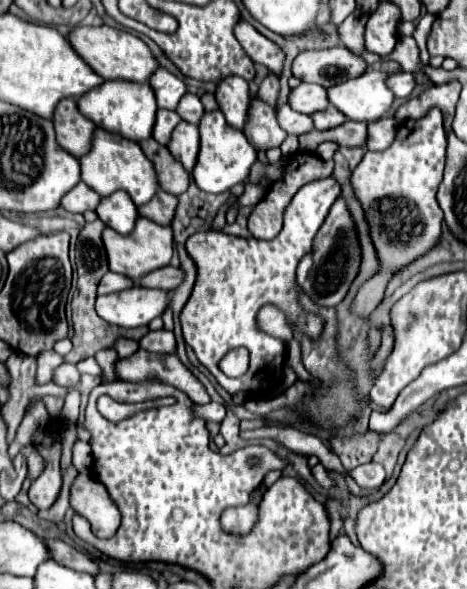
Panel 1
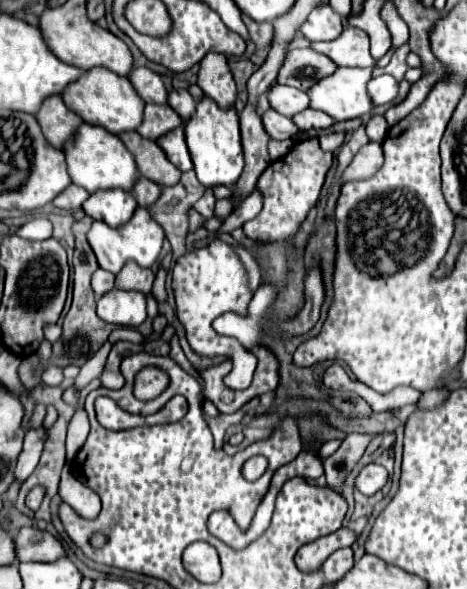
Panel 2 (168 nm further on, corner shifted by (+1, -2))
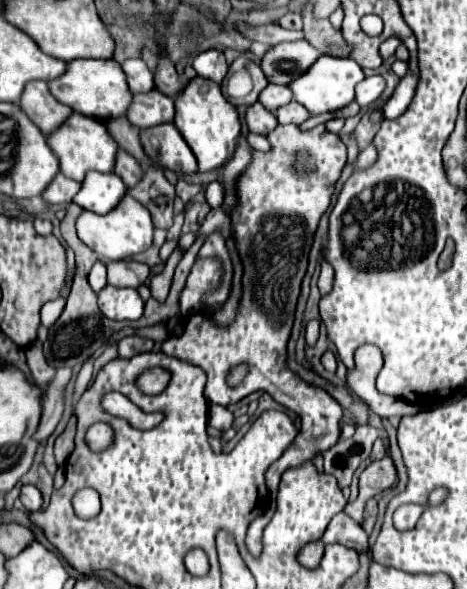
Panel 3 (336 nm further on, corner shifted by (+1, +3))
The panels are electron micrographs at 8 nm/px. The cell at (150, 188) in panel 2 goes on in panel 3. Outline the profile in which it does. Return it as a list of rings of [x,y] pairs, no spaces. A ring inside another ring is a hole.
[[[120,149],[120,153],[116,153],[114,171],[126,183],[126,187],[134,187],[140,181],[140,177],[142,177],[140,163],[130,153],[126,153],[124,149]]]

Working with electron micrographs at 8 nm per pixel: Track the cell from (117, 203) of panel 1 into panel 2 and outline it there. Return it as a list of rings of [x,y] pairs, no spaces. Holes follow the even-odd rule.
[[[98,190],[84,202],[84,212],[112,228],[124,226],[138,208],[136,198],[124,190]]]

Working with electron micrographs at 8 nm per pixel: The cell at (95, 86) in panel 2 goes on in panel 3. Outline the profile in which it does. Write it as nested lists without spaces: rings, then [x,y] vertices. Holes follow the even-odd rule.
[[[76,59],[68,61],[68,73],[64,77],[58,77],[56,81],[50,81],[50,93],[64,105],[72,107],[76,113],[82,113],[86,117],[94,117],[100,121],[108,121],[120,115],[126,115],[126,109],[132,101],[132,93],[126,85],[124,71],[120,63],[114,59]]]

